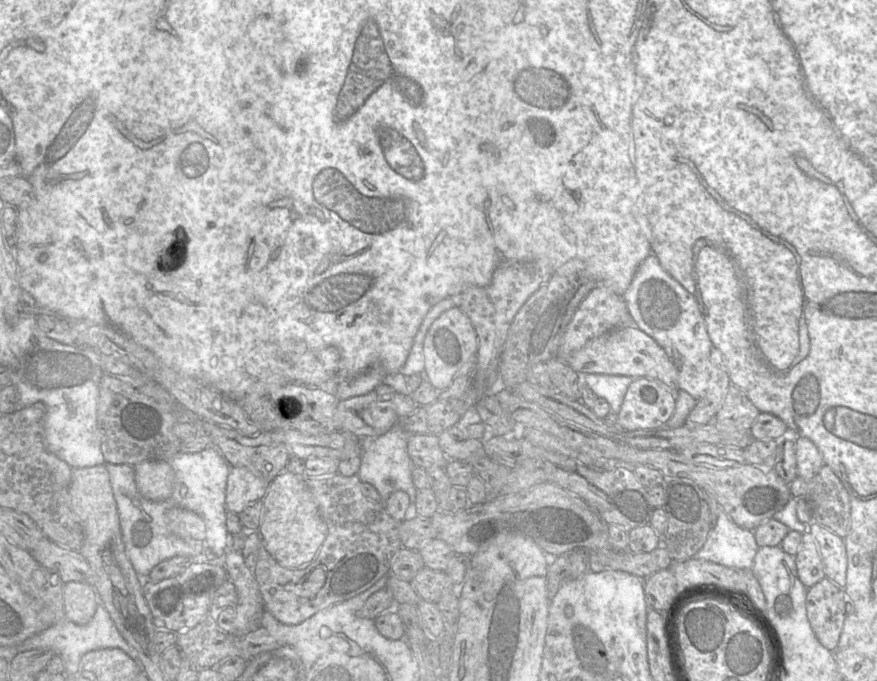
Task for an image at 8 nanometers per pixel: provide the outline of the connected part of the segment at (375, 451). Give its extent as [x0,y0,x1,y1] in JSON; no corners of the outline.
[358,424,418,504]

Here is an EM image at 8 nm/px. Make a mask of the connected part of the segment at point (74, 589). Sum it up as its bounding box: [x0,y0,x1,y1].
[63,581,99,624]

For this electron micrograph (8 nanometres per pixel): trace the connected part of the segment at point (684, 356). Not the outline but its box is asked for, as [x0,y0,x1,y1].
[624,253,714,427]

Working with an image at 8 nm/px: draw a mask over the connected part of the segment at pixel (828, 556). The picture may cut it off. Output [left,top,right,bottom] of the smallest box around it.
[808,522,847,588]

